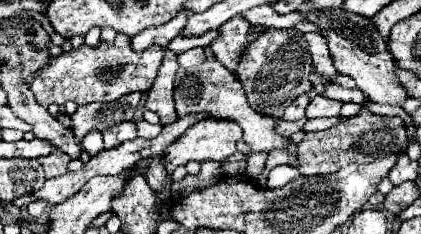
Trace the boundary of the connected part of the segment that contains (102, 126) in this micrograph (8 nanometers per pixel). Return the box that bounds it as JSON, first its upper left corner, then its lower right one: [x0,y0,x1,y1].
[69,92,141,142]

